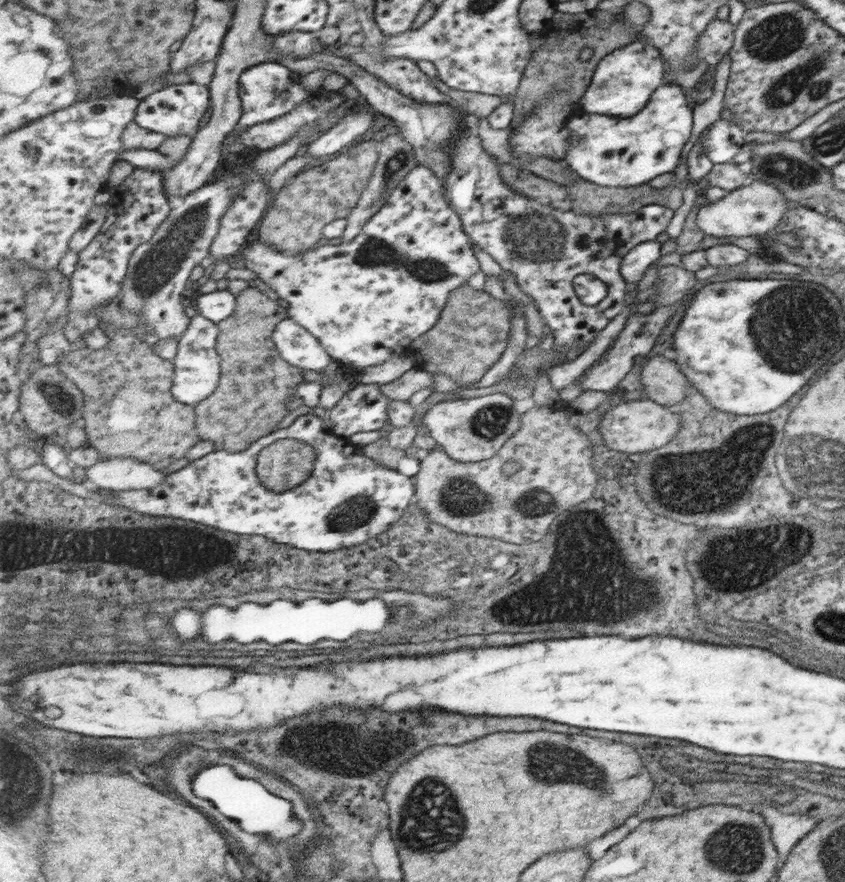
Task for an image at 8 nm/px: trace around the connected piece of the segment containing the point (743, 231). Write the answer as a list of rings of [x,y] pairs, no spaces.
[[[754,180],[746,186],[740,186],[735,190],[725,193],[725,195],[716,201],[701,204],[697,210],[695,224],[704,235],[714,236],[716,238],[725,236],[761,236],[765,235],[779,222],[782,214],[790,209],[785,205],[787,198],[781,194],[776,186],[767,184],[762,180]]]

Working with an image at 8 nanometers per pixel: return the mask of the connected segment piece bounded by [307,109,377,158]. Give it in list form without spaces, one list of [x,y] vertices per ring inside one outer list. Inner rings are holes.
[[[368,109],[345,116],[339,124],[307,145],[308,155],[313,158],[327,156],[327,154],[336,156],[340,153],[339,150],[346,150],[349,145],[353,145],[362,138],[367,139],[376,117]]]

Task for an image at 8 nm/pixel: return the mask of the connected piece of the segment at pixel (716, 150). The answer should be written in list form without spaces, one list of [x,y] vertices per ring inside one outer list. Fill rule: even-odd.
[[[719,119],[702,130],[702,154],[712,164],[731,162],[731,158],[748,146],[743,141],[744,132],[731,121]]]

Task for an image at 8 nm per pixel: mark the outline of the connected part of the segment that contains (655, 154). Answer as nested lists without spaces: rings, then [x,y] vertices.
[[[679,85],[658,86],[642,113],[631,118],[586,112],[571,118],[570,149],[566,162],[584,181],[609,187],[634,187],[671,173],[679,162],[679,153],[691,134],[692,110],[685,104]]]

